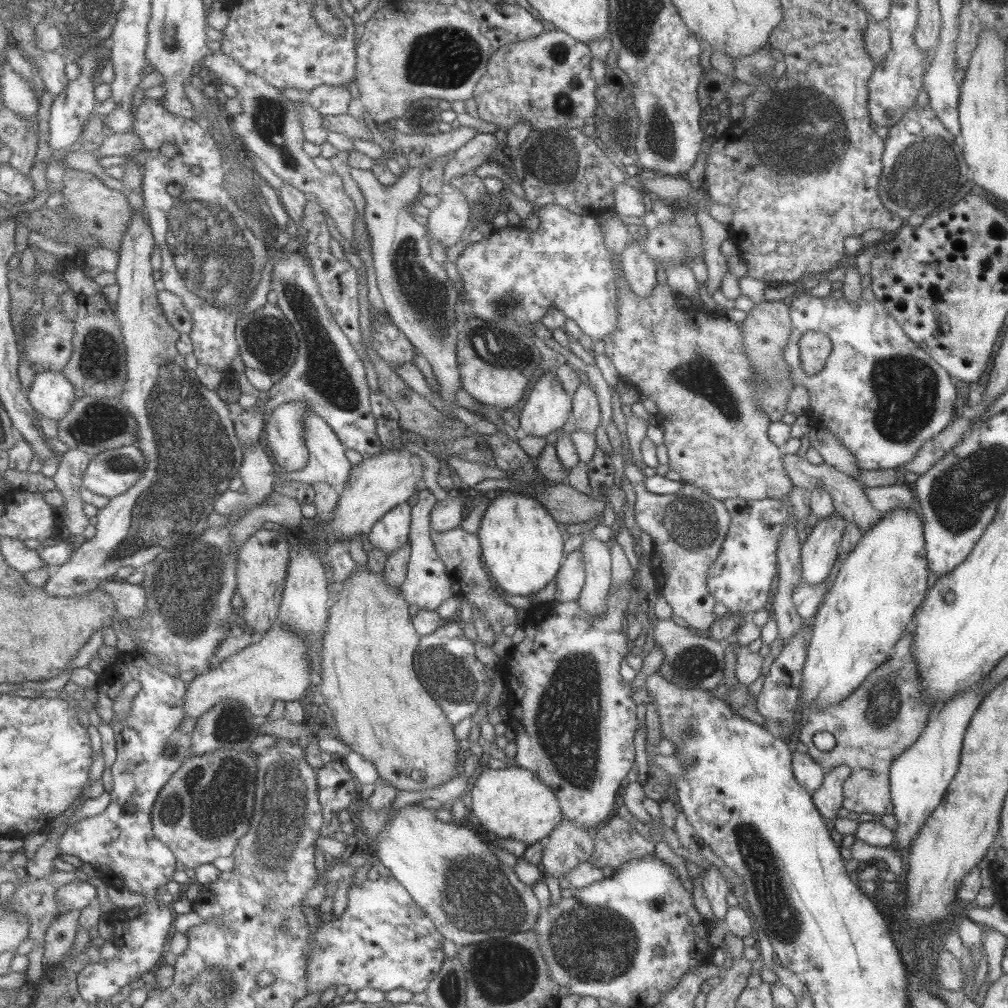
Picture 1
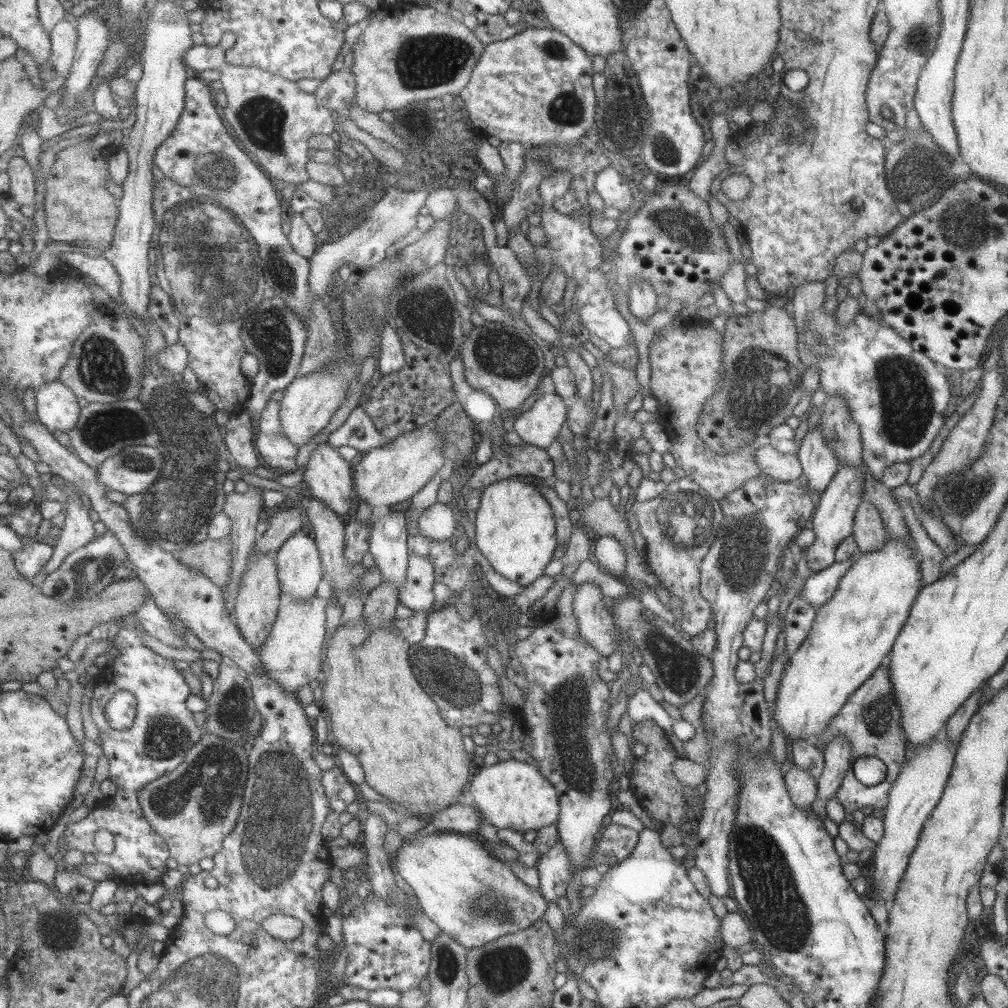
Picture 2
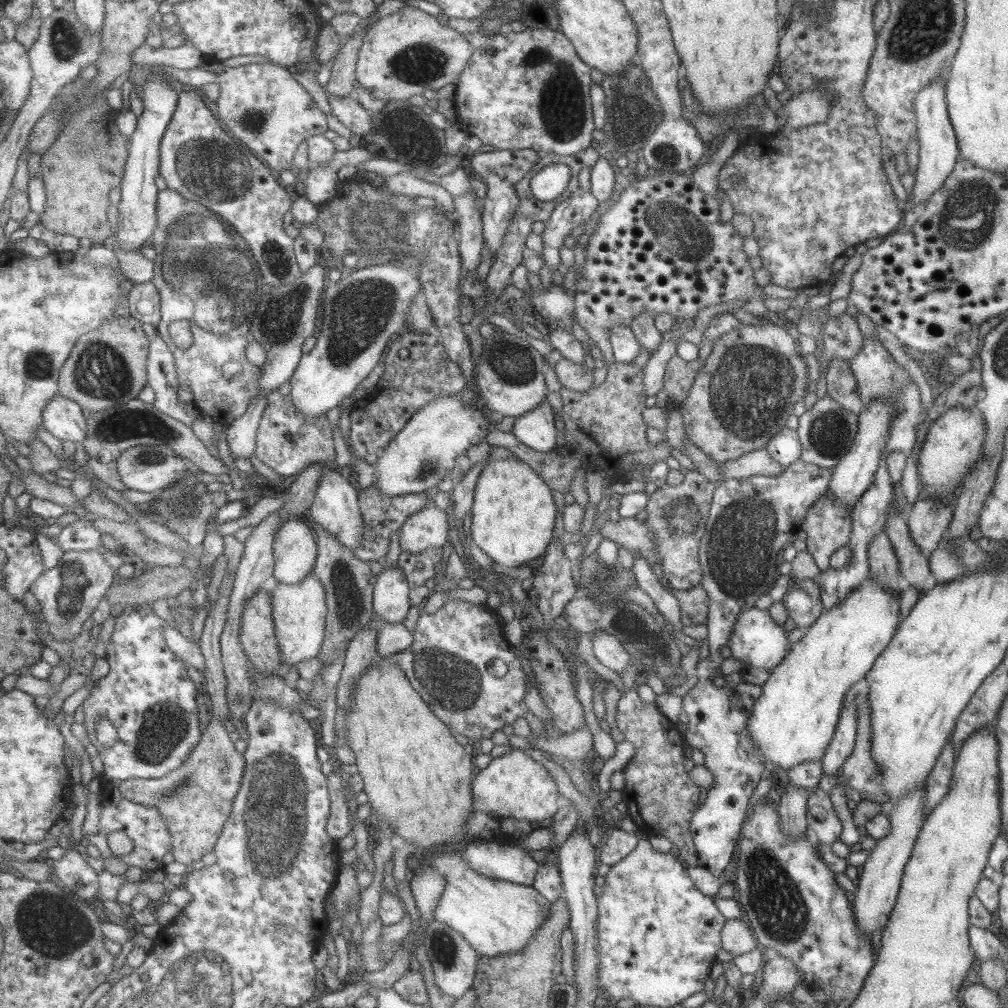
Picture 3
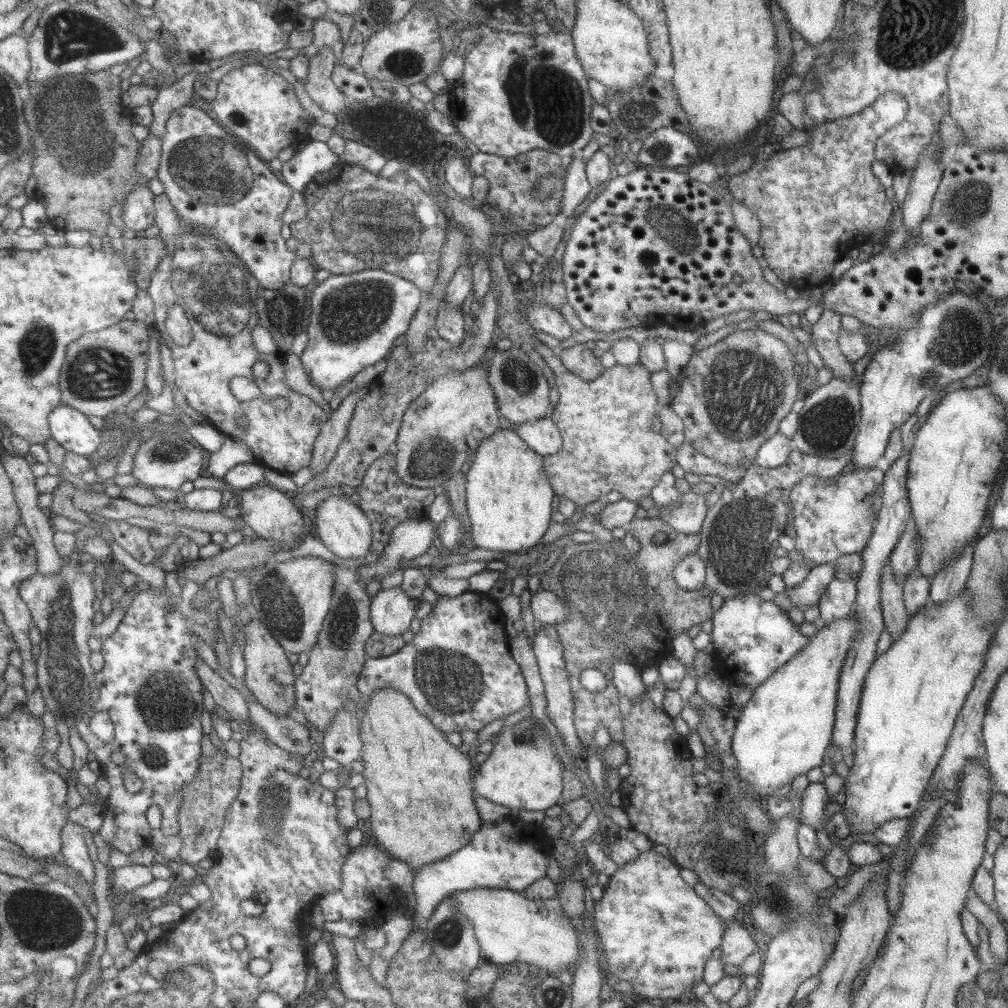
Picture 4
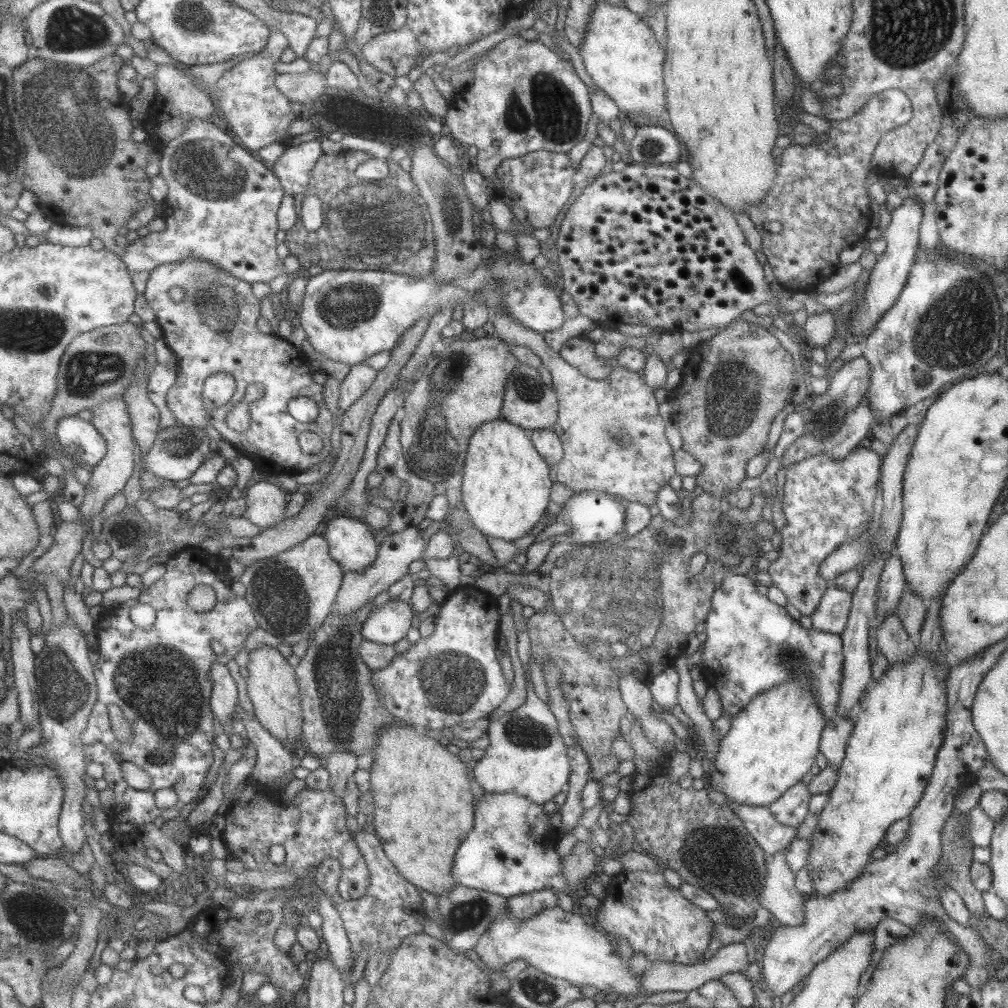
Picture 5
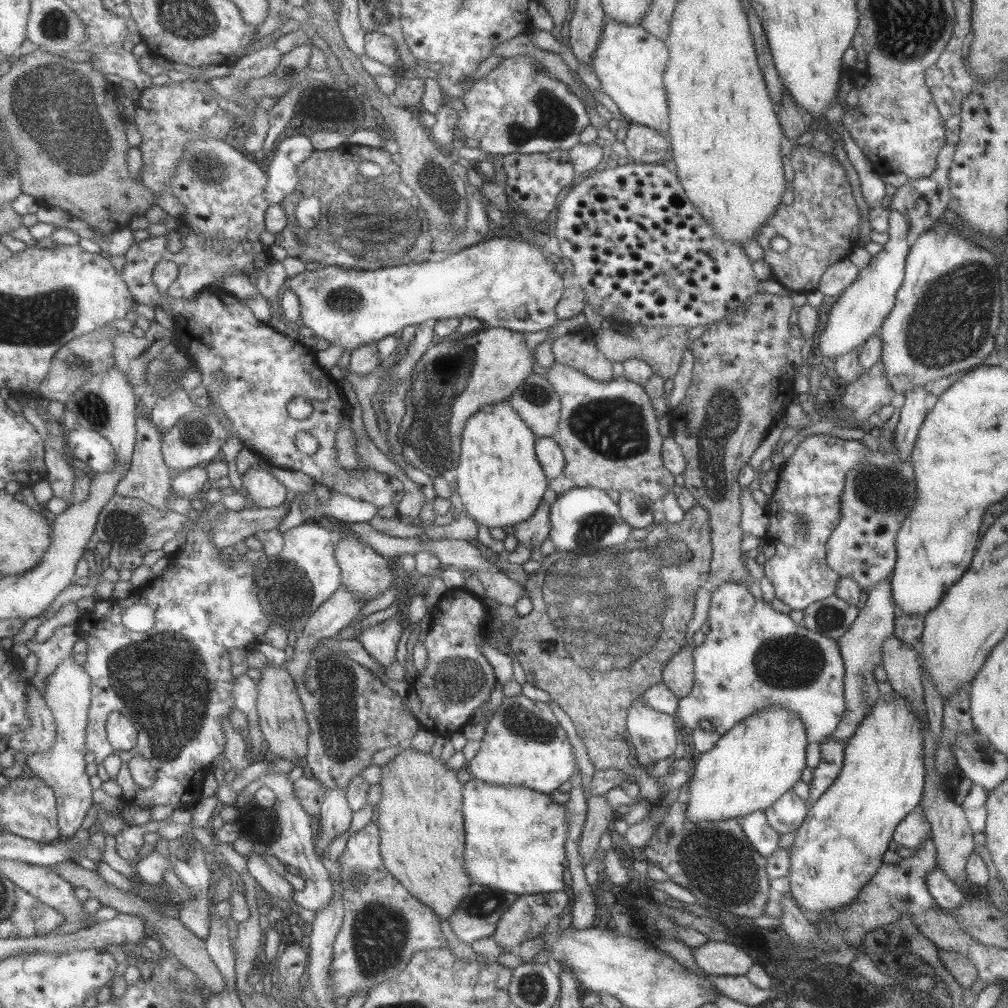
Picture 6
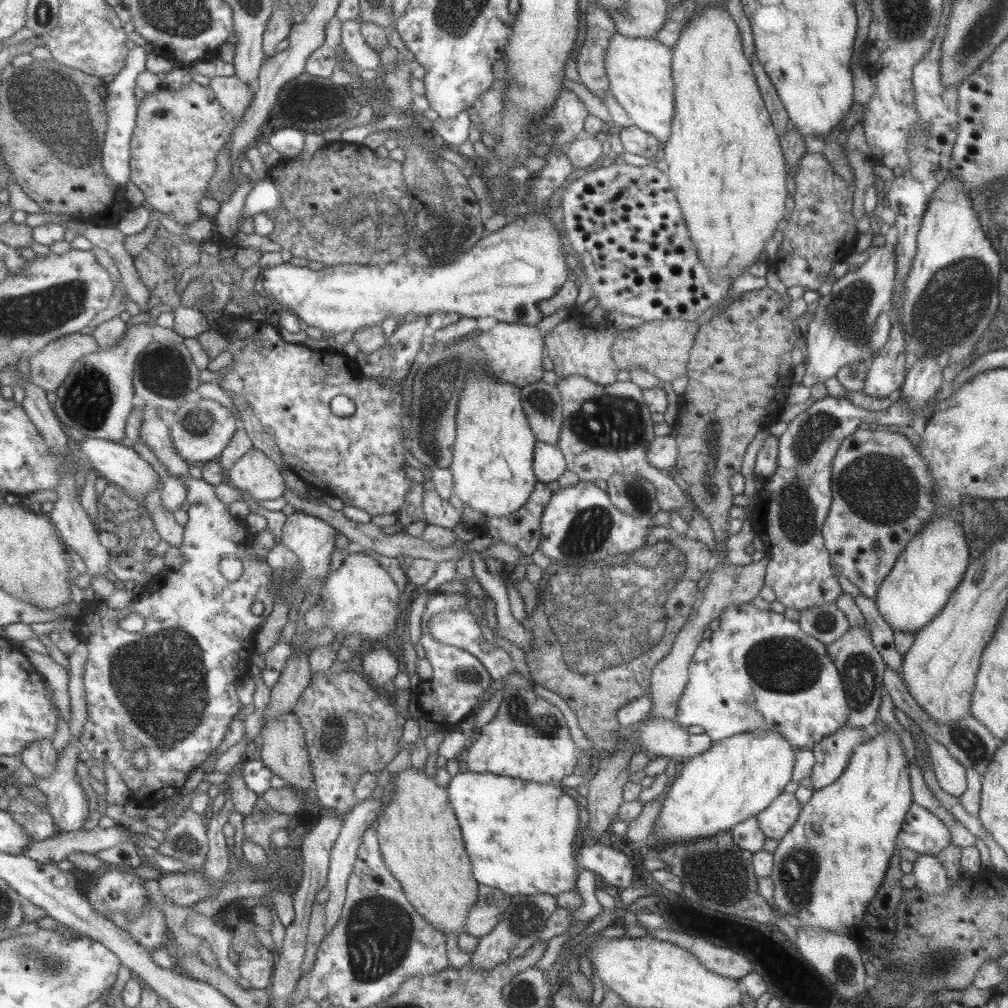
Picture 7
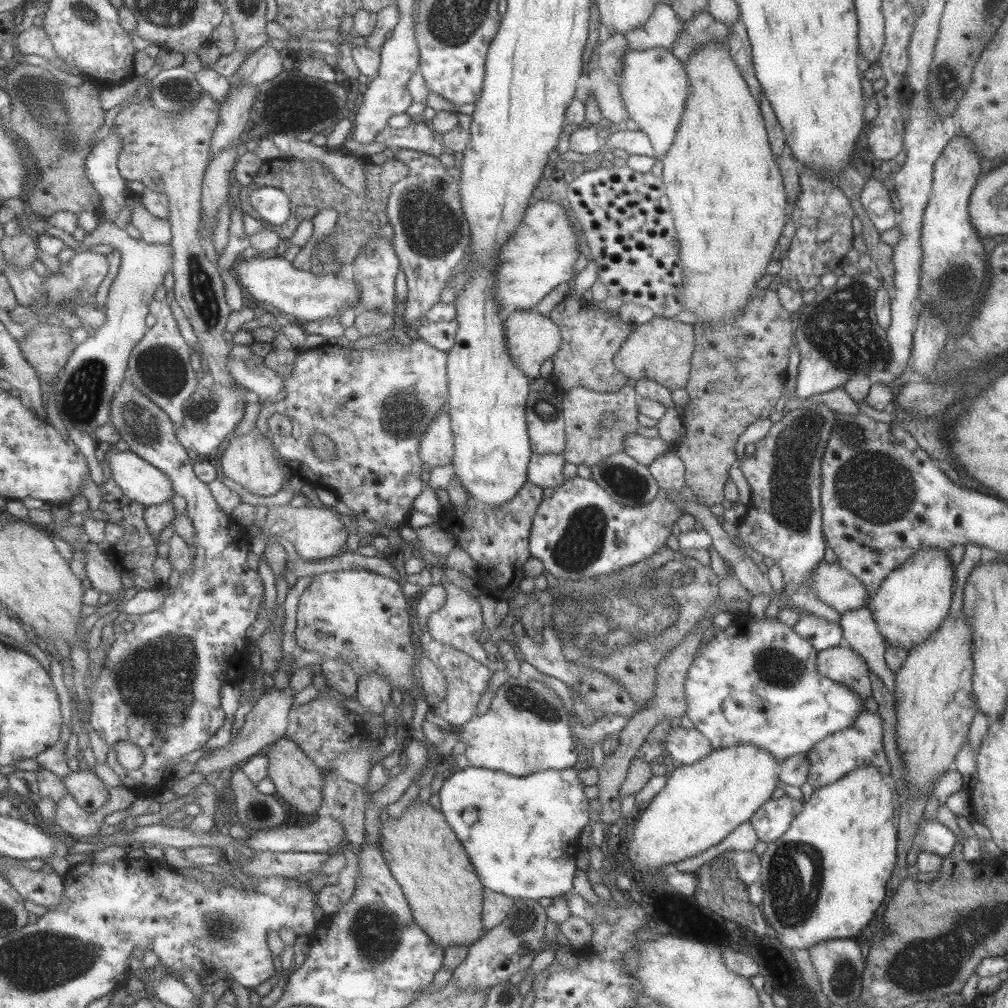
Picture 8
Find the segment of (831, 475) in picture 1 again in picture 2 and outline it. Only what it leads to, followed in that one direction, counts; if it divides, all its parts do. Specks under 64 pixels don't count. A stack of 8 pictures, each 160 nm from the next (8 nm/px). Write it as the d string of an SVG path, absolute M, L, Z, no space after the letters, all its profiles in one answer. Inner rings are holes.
M759 442L753 451L754 463L774 480L787 482L801 476L800 462L794 454L781 454L766 442ZM863 498L856 508L850 535L854 538L859 552L863 554L877 552L888 540L877 509Z

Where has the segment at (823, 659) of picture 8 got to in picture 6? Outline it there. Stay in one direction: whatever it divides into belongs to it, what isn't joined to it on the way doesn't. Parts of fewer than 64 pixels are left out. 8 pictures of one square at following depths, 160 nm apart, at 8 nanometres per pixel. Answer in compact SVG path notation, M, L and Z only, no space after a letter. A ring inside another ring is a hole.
M887 577L886 580L875 584L875 587L867 592L865 606L859 608L857 618L837 641L837 649L839 649L844 666L845 711L837 723L836 729L823 741L827 739L847 740L853 736L859 723L880 700L877 681L873 677L873 668L882 666L881 643L893 633L894 618L898 613L897 607L893 605L893 599L891 599L889 583L891 583L891 578Z

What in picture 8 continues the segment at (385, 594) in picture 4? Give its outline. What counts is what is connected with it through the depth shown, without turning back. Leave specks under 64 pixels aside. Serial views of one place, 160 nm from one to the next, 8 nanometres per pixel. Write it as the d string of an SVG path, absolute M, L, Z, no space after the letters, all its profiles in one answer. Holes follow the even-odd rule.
M368 672L357 682L357 700L373 715L381 715L390 700L391 685L378 674Z

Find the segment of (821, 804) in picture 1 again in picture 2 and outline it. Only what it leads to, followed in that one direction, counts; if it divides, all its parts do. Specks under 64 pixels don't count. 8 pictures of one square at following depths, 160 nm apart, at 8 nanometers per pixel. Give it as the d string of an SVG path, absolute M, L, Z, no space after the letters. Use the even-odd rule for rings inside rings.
M839 735L828 740L821 751L824 767L816 779L816 796L827 801L835 795L851 765L850 742L843 735Z

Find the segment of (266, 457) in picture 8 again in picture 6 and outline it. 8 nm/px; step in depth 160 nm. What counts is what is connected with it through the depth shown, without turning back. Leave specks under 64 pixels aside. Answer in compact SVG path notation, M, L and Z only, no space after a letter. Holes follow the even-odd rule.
M249 467L241 475L243 489L251 496L254 506L271 508L287 504L289 489L277 476L261 467Z

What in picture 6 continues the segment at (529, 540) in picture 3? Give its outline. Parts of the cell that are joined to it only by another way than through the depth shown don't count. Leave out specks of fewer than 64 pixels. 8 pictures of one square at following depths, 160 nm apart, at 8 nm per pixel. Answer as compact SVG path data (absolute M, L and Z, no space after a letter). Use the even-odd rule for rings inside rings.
M508 399L483 405L467 417L460 434L455 480L462 508L475 522L503 529L523 522L537 508L549 480L534 453L535 437Z

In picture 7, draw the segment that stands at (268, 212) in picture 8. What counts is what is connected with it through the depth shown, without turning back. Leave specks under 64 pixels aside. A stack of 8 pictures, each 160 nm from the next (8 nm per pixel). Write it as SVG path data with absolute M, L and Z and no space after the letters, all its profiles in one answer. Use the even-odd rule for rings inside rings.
M271 174L269 178L258 181L246 196L244 207L239 222L247 217L254 217L256 214L267 212L267 210L275 210L281 206L281 192L276 184L273 184Z

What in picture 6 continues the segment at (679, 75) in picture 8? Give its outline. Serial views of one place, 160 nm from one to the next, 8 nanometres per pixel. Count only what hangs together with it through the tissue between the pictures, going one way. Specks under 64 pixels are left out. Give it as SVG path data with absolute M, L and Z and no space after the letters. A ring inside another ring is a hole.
M606 18L600 41L590 62L601 91L616 104L626 123L637 124L666 135L668 108L662 74L668 61L668 48L641 25L629 26Z

